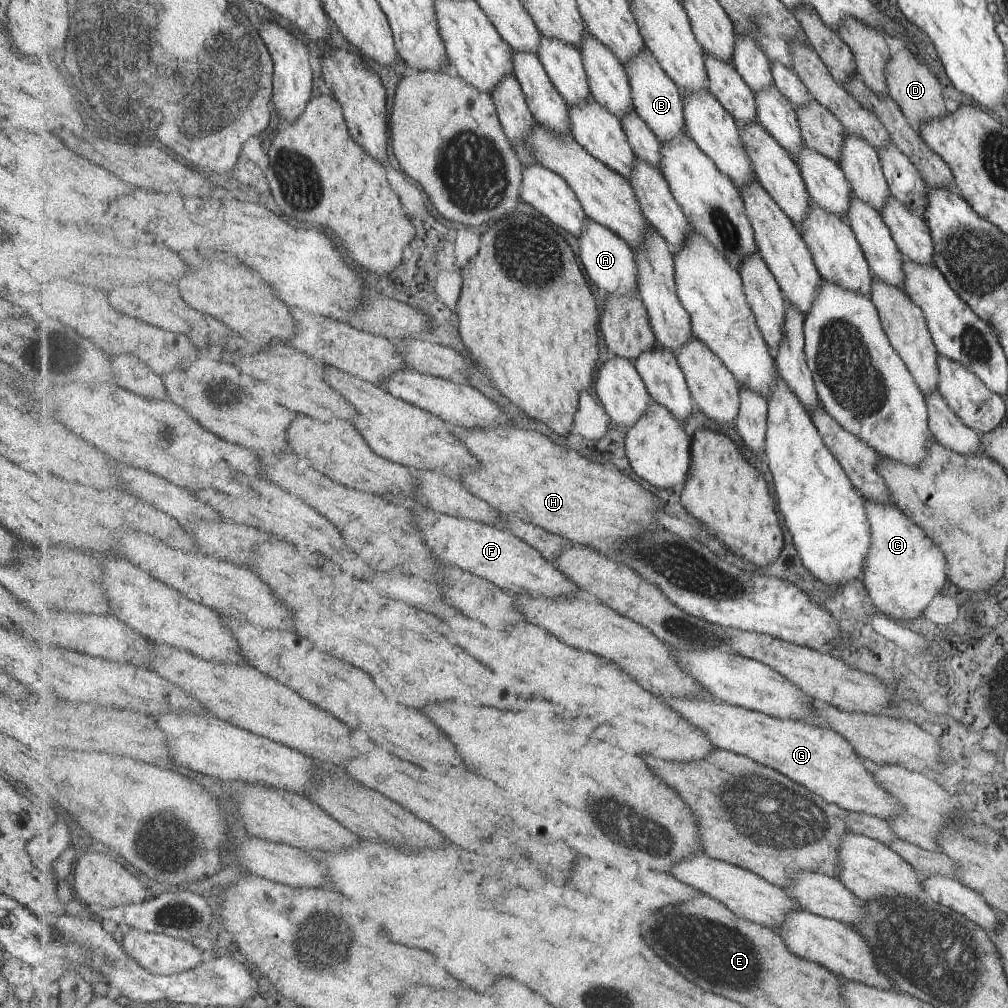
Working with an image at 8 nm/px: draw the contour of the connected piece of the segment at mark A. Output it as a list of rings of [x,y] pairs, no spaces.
[[[587,215],[585,228],[578,239],[580,248],[580,260],[583,262],[585,272],[589,280],[609,294],[619,296],[633,296],[639,288],[639,276],[637,276],[637,261],[635,260],[634,249],[621,236],[617,236],[609,226],[603,226]]]

